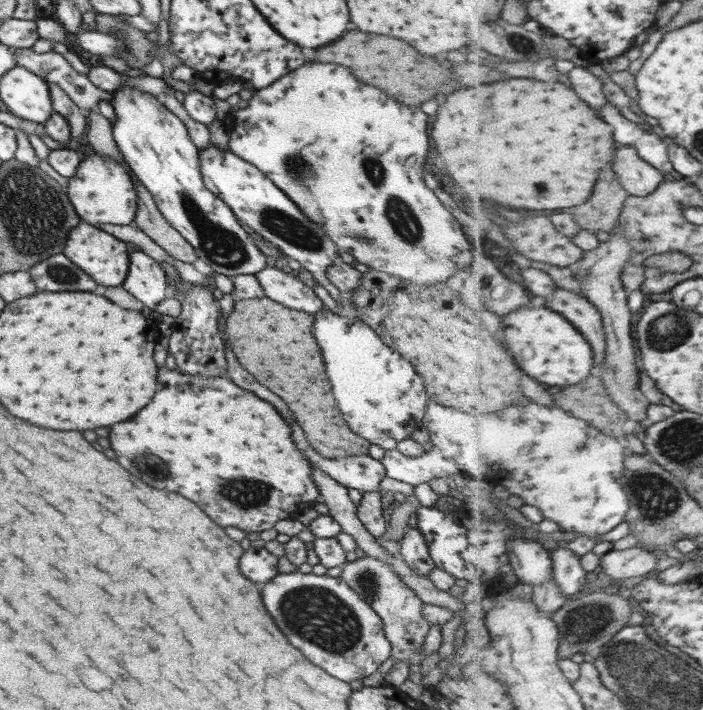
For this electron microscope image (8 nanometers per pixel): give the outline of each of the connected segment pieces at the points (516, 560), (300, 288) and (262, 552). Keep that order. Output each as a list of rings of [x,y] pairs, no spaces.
[[[512,540],[510,549],[518,581],[536,586],[554,580],[553,554],[539,540]]]
[[[266,266],[256,274],[264,290],[264,296],[294,310],[304,310],[316,314],[324,308],[324,303],[312,288],[303,284],[300,278],[290,274],[290,270]]]
[[[250,547],[240,560],[240,570],[246,578],[266,584],[278,576],[278,559],[265,548]]]

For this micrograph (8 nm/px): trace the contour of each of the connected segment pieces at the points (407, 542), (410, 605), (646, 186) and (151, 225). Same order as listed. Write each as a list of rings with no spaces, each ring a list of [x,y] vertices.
[[[408,527],[407,531],[400,540],[399,554],[414,573],[429,576],[435,565],[430,559],[426,539],[418,528]]]
[[[367,556],[347,562],[342,567],[340,577],[364,601],[370,603],[370,607],[383,621],[384,634],[390,641],[391,657],[394,662],[422,664],[422,661],[428,656],[424,653],[423,643],[432,624],[422,616],[422,606],[425,602],[422,602],[416,596],[416,592],[392,570],[392,566],[388,566],[388,562]]]
[[[626,145],[618,154],[620,182],[634,196],[650,196],[666,181],[666,173],[647,160],[644,160],[636,148]]]
[[[128,167],[130,175],[136,181],[138,191],[138,208],[133,225],[142,230],[150,240],[153,240],[166,252],[182,262],[193,263],[198,257],[194,247],[174,228],[170,222],[160,214],[152,194],[146,186],[136,178],[134,172]]]

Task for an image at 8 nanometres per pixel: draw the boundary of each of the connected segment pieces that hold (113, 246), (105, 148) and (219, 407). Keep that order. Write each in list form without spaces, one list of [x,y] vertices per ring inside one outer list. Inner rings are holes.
[[[81,222],[70,232],[64,254],[72,262],[76,262],[82,270],[86,270],[98,284],[102,284],[102,286],[120,286],[128,274],[128,268],[130,268],[129,250],[130,248],[126,242],[119,240],[96,225]]]
[[[95,109],[88,111],[88,116],[90,118],[90,129],[86,139],[86,145],[89,148],[88,152],[106,155],[106,157],[118,159],[120,163],[126,163],[114,143],[112,136],[113,124],[110,120],[100,112],[97,113]]]
[[[160,368],[158,370],[158,394],[152,398],[152,402],[148,406],[144,406],[144,410],[140,410],[136,416],[132,416],[130,420],[122,422],[120,426],[114,424],[110,428],[110,448],[116,452],[116,462],[120,466],[124,466],[128,472],[132,472],[136,478],[140,478],[142,482],[146,482],[152,488],[166,488],[170,492],[178,492],[184,498],[190,498],[194,504],[198,504],[218,526],[226,528],[226,526],[236,526],[246,533],[250,532],[264,532],[274,528],[277,521],[293,518],[298,514],[303,513],[310,508],[319,499],[318,488],[314,485],[312,480],[312,465],[309,460],[304,460],[302,454],[296,450],[296,446],[292,444],[290,438],[290,428],[288,424],[282,420],[282,416],[278,414],[278,410],[268,404],[266,400],[258,398],[256,394],[242,390],[240,386],[236,386],[232,380],[220,377],[206,377],[206,375],[197,375],[180,372],[180,370],[166,370]]]

